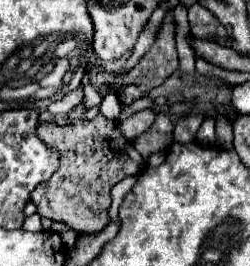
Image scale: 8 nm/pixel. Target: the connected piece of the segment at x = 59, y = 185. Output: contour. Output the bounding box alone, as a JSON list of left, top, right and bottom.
[30,103,142,233]

